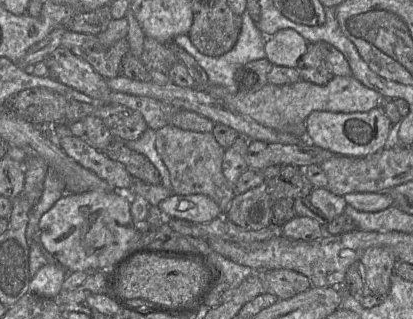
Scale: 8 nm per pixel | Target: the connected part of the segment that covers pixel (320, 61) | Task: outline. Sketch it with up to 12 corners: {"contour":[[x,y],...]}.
{"contour":[[317,43],[296,67],[301,80],[325,85],[334,77]]}

